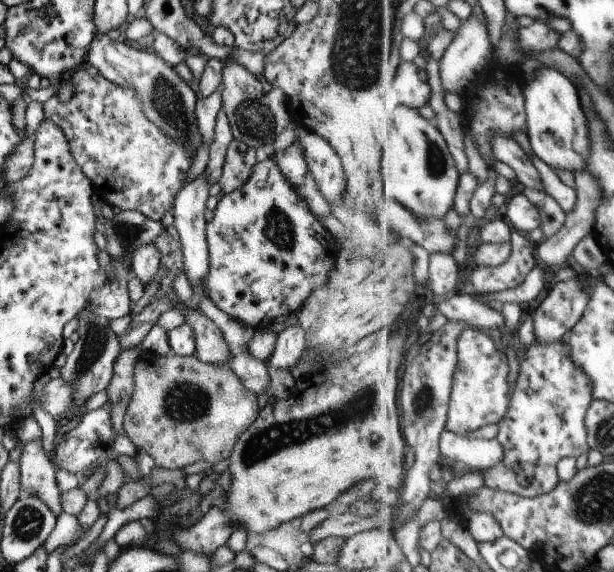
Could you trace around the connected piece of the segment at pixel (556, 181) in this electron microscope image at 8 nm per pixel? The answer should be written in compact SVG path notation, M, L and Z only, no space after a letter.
M534 152L532 156L533 161L536 163L542 180L546 184L548 194L552 195L561 205L561 208L568 214L576 208L579 194L577 188L572 188L568 184L562 182L562 178L556 174L556 170L548 164L542 157Z

